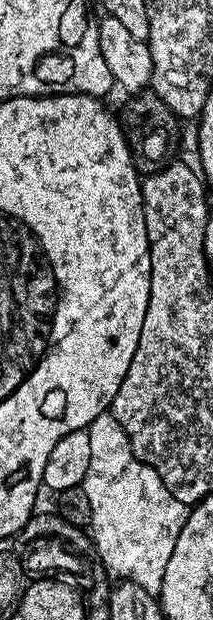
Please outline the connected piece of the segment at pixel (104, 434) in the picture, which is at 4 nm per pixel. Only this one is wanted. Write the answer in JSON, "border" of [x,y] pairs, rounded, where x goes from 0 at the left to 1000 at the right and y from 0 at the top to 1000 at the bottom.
{"border":[[[526,665],[469,668],[408,692],[427,710],[427,748],[408,748],[390,789],[408,813],[427,813],[427,866],[455,882],[455,895],[498,921],[554,926],[554,934],[653,942],[653,948],[695,958],[751,960],[784,903],[803,903],[803,890],[822,890],[822,871],[840,871],[840,858],[859,858],[859,845],[887,837],[892,818],[803,800],[728,755],[643,740]]]}

